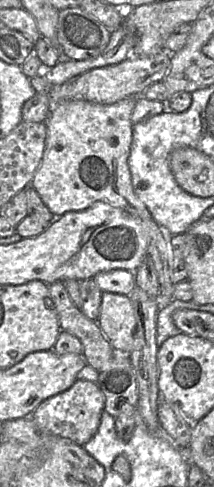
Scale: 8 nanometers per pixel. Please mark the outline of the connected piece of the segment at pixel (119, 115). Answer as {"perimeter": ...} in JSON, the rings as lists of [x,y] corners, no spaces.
{"perimeter":[[[138,96],[125,98],[113,104],[103,105],[84,100],[64,100],[54,104],[46,122],[46,141],[43,158],[30,186],[38,193],[50,212],[60,217],[70,211],[81,211],[95,202],[107,202],[120,208],[139,220],[148,237],[147,253],[151,257],[159,283],[158,300],[160,307],[170,303],[173,298],[173,287],[170,276],[172,272],[172,235],[160,227],[152,218],[145,205],[136,196],[128,166],[128,157],[133,136],[131,114]]]}

